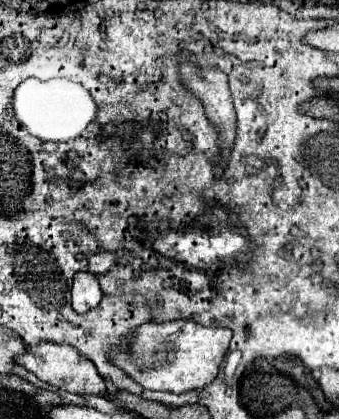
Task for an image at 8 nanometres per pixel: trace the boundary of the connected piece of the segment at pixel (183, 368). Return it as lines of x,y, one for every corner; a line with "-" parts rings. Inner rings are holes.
185,322
183,328
167,342
167,352
171,354
169,360
157,362
155,366
149,368
137,368
129,360
125,360
123,352
109,350
109,360
113,366
121,368
127,376
131,376
137,384
141,384
145,390
161,390
161,392
171,392
171,394
183,394
189,390
199,390
213,382
213,378
219,372
219,366
223,362
223,356
229,348
231,340
231,330
229,328
205,328
195,322

